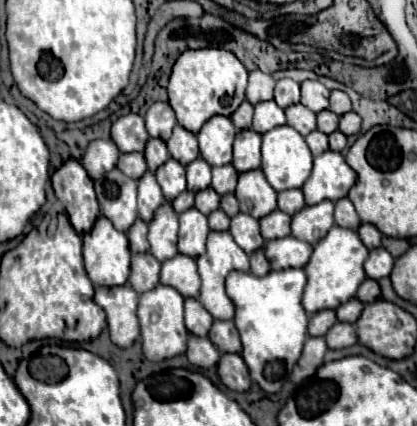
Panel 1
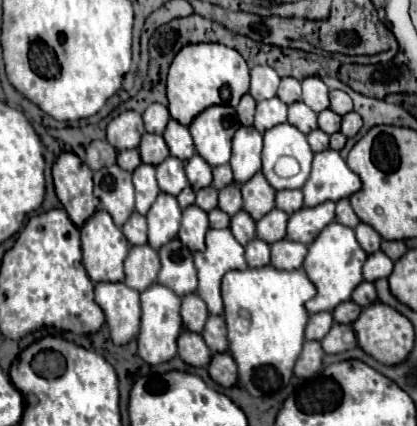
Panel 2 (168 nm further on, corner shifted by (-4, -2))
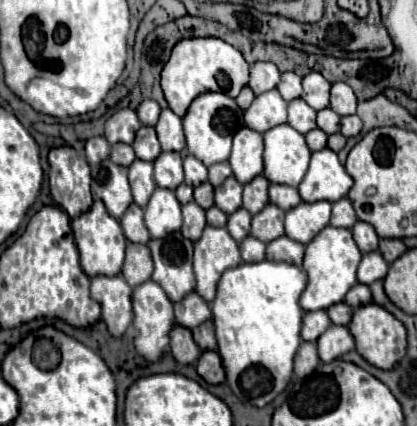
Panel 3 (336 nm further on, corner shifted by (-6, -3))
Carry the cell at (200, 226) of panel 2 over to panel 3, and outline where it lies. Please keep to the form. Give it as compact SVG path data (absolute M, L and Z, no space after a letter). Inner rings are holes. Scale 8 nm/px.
M185 203L181 207L183 211L183 227L181 233L185 235L185 239L197 241L201 237L201 231L205 229L207 221L205 221L205 211L201 207L197 207L197 203Z

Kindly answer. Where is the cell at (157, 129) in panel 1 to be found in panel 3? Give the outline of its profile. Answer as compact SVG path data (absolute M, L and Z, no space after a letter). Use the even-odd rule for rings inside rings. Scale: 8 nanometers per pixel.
M143 99L137 107L137 115L143 125L155 125L159 119L159 113L161 113L161 109L159 109L157 101L153 101L153 99Z

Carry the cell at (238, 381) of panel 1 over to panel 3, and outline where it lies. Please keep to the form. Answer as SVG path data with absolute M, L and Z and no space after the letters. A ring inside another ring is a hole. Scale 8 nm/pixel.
M203 351L197 359L197 373L207 383L223 383L225 381L225 369L221 365L221 357L217 351Z

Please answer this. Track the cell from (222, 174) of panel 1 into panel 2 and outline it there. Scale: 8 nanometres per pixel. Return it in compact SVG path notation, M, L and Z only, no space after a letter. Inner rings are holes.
M229 164L215 166L213 168L213 186L217 190L221 190L221 188L225 188L229 184L233 184L233 170L231 170L231 166Z

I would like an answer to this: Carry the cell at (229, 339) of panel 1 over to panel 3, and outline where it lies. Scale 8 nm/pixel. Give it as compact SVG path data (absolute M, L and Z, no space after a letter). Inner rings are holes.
M209 319L209 321L205 321L205 323L201 323L199 327L195 327L193 331L193 339L195 339L195 343L199 345L199 349L201 351L213 351L213 349L217 349L217 339L215 339L215 327L213 327L213 321Z

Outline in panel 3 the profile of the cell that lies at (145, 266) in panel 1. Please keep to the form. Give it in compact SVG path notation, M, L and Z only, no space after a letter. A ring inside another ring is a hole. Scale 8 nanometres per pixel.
M127 243L125 249L125 263L121 269L125 281L131 287L137 287L139 283L147 281L153 273L153 261L149 255L147 245L139 245L139 243Z

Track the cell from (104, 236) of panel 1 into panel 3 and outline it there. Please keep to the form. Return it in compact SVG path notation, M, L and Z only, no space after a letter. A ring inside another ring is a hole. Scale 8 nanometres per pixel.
M95 199L93 205L89 207L89 211L75 217L71 221L71 229L73 229L73 235L75 235L77 249L79 249L81 267L89 277L95 277L95 275L119 275L121 273L127 239L123 235L123 229L119 225L119 221L113 219L105 211L105 205L101 203L101 199Z

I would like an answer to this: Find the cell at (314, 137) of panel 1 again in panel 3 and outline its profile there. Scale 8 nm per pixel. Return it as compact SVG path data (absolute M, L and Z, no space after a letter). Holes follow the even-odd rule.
M313 129L305 135L305 141L309 145L311 151L319 151L319 149L325 149L327 147L327 133L323 133L321 129Z

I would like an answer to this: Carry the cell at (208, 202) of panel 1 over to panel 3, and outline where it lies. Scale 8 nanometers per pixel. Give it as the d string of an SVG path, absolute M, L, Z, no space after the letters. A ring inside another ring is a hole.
M201 183L199 187L195 187L193 201L203 209L213 207L213 185L211 183Z

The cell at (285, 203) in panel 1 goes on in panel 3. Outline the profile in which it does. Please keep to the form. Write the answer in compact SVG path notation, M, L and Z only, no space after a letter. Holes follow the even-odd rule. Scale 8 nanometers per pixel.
M271 183L269 185L269 201L277 207L281 207L283 211L289 211L293 207L297 207L297 203L301 203L299 191L291 185L279 185L279 183Z

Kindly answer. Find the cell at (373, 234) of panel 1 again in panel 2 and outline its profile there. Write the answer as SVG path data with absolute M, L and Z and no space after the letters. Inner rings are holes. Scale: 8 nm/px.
M359 224L355 228L355 234L357 234L357 240L361 244L361 248L367 252L367 254L373 254L373 252L379 252L381 250L381 236L367 224Z

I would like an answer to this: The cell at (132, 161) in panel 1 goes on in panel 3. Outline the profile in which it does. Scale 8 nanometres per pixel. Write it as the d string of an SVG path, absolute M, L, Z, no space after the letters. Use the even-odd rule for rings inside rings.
M115 143L111 147L111 161L117 163L117 165L123 165L123 167L129 167L135 161L133 147L125 145L125 143Z

